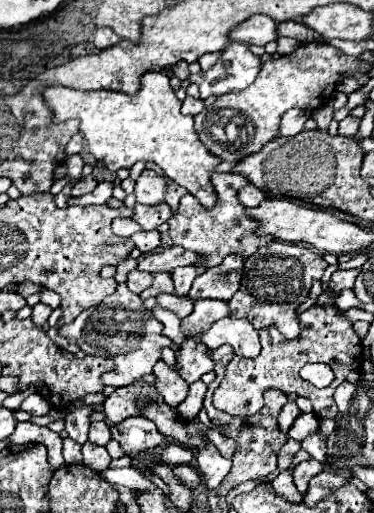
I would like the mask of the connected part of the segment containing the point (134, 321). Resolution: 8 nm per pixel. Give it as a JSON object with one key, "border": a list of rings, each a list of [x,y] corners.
{"border":[[[117,284],[117,290],[109,294],[95,308],[79,314],[79,318],[67,326],[59,328],[63,338],[73,338],[85,354],[107,356],[115,360],[115,370],[103,376],[105,386],[127,386],[145,374],[151,374],[153,366],[161,358],[161,348],[171,346],[171,340],[161,336],[163,324],[153,318],[153,314],[143,306],[137,294],[131,294],[125,284]]]}

